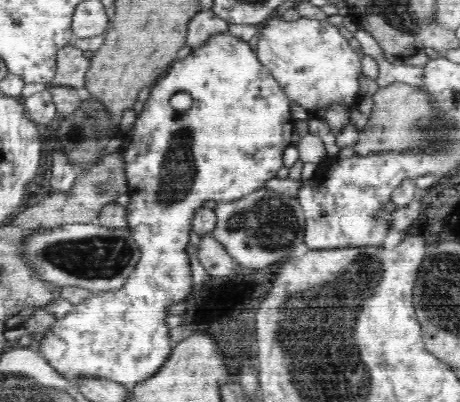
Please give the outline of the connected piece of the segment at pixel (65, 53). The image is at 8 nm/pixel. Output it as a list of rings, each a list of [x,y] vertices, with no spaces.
[[[71,45],[58,51],[56,75],[47,86],[68,86],[76,89],[84,87],[90,61],[84,57],[83,52]]]

